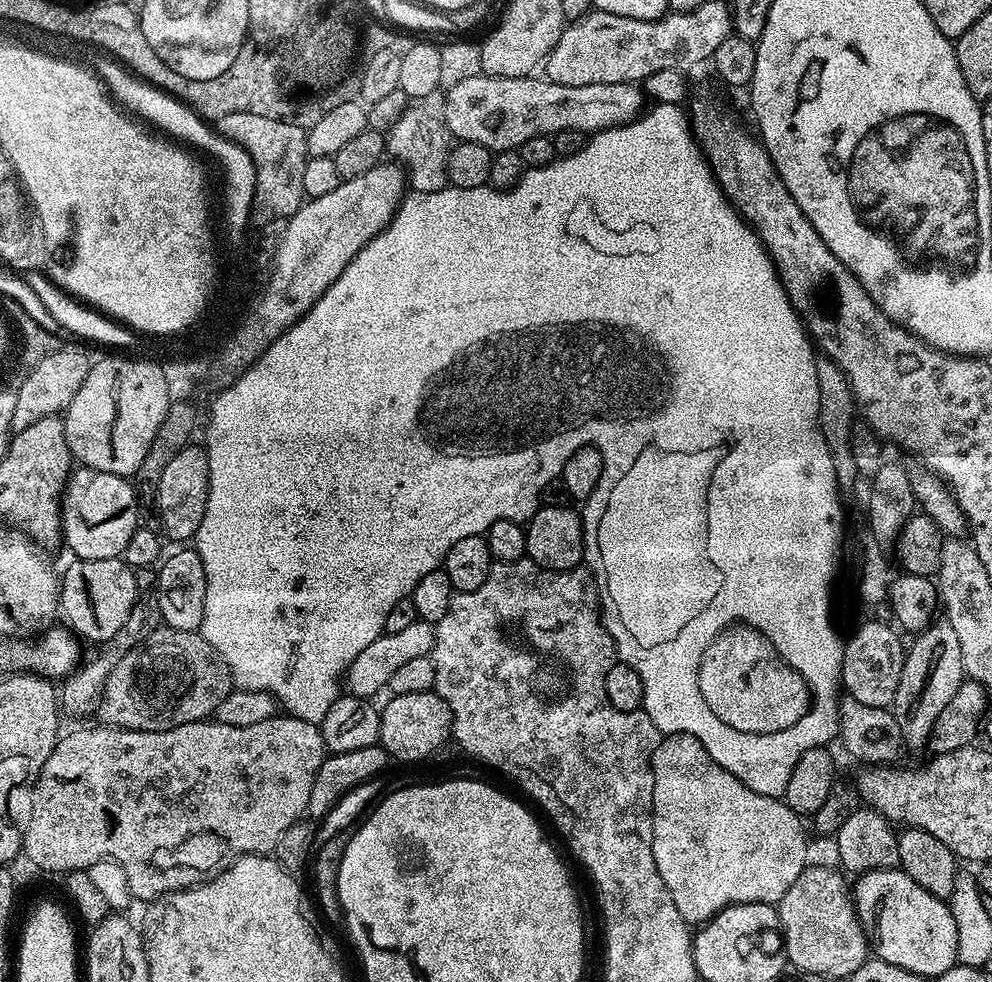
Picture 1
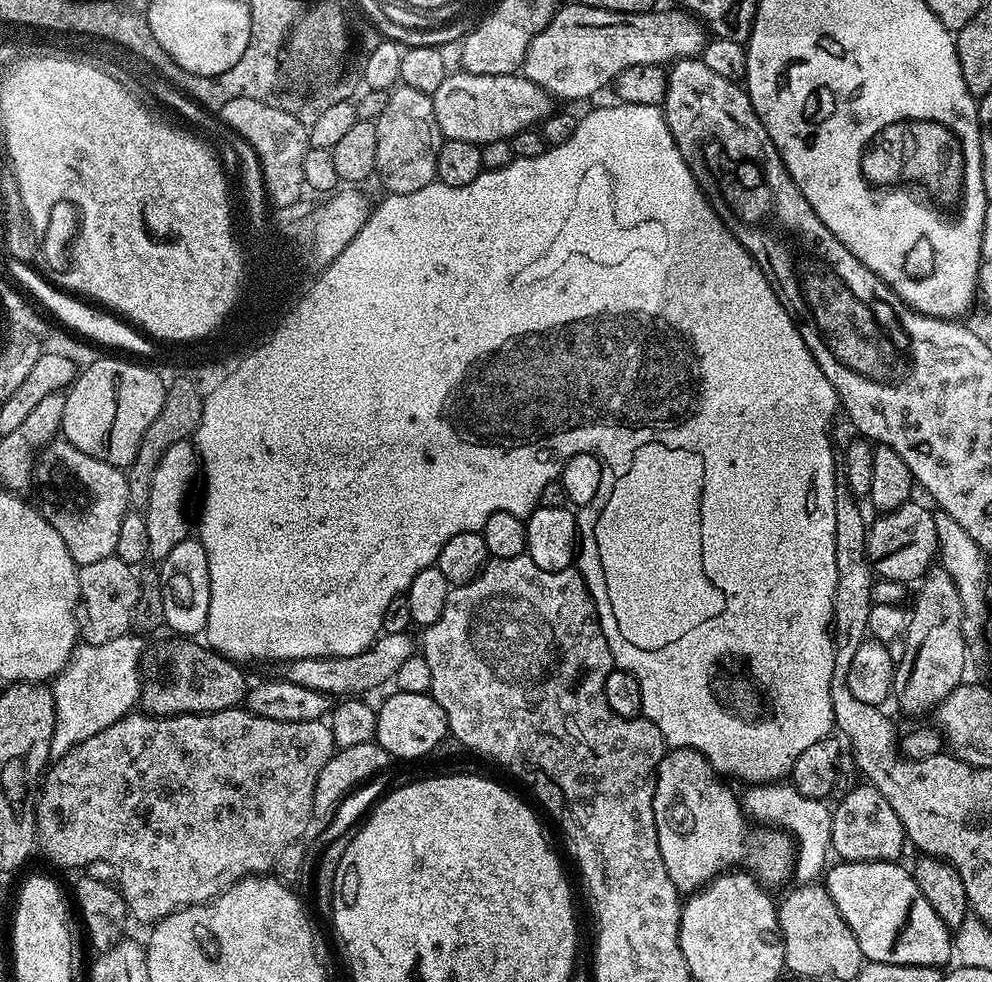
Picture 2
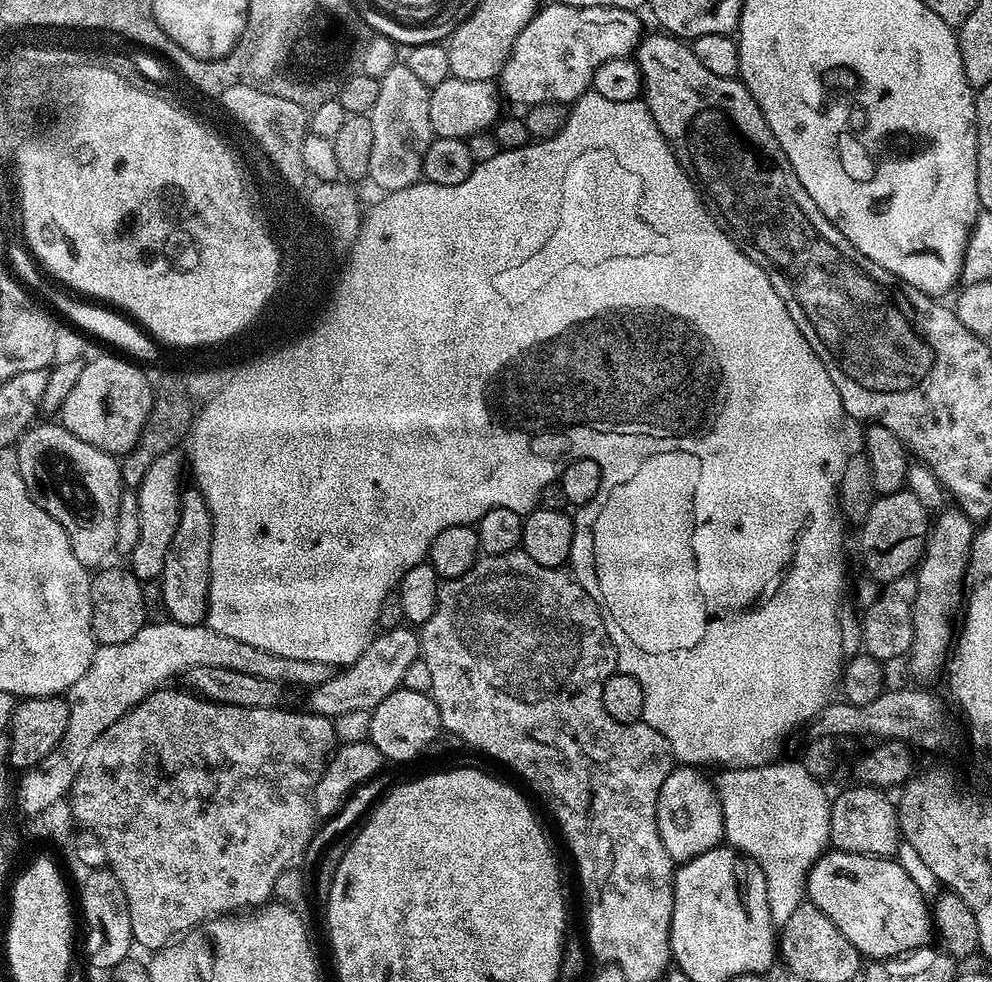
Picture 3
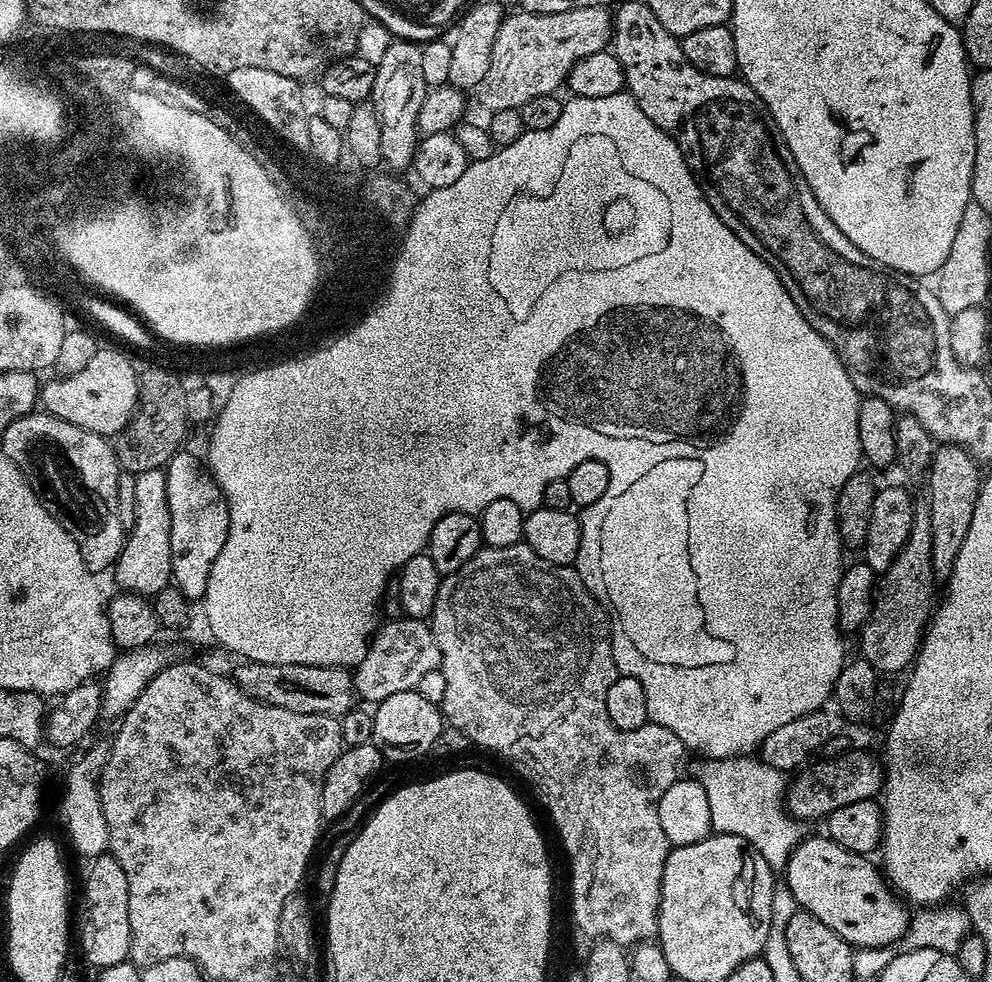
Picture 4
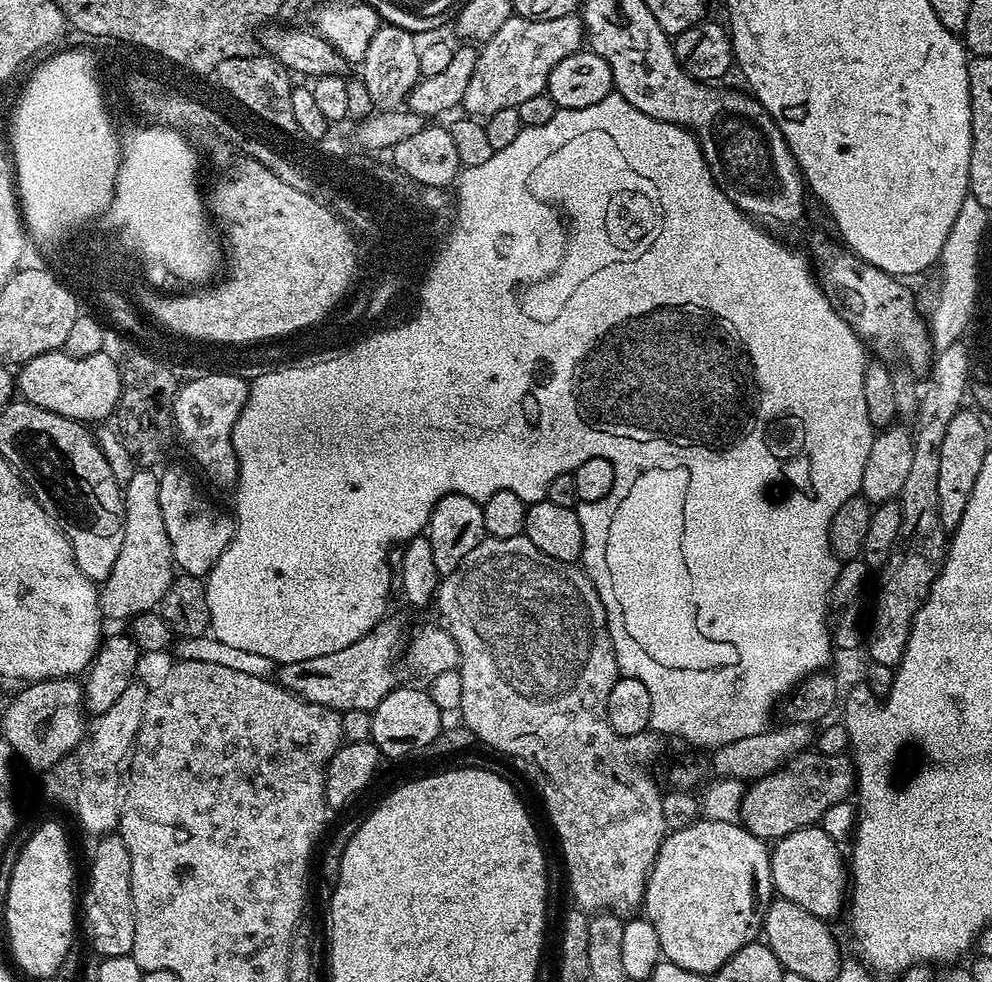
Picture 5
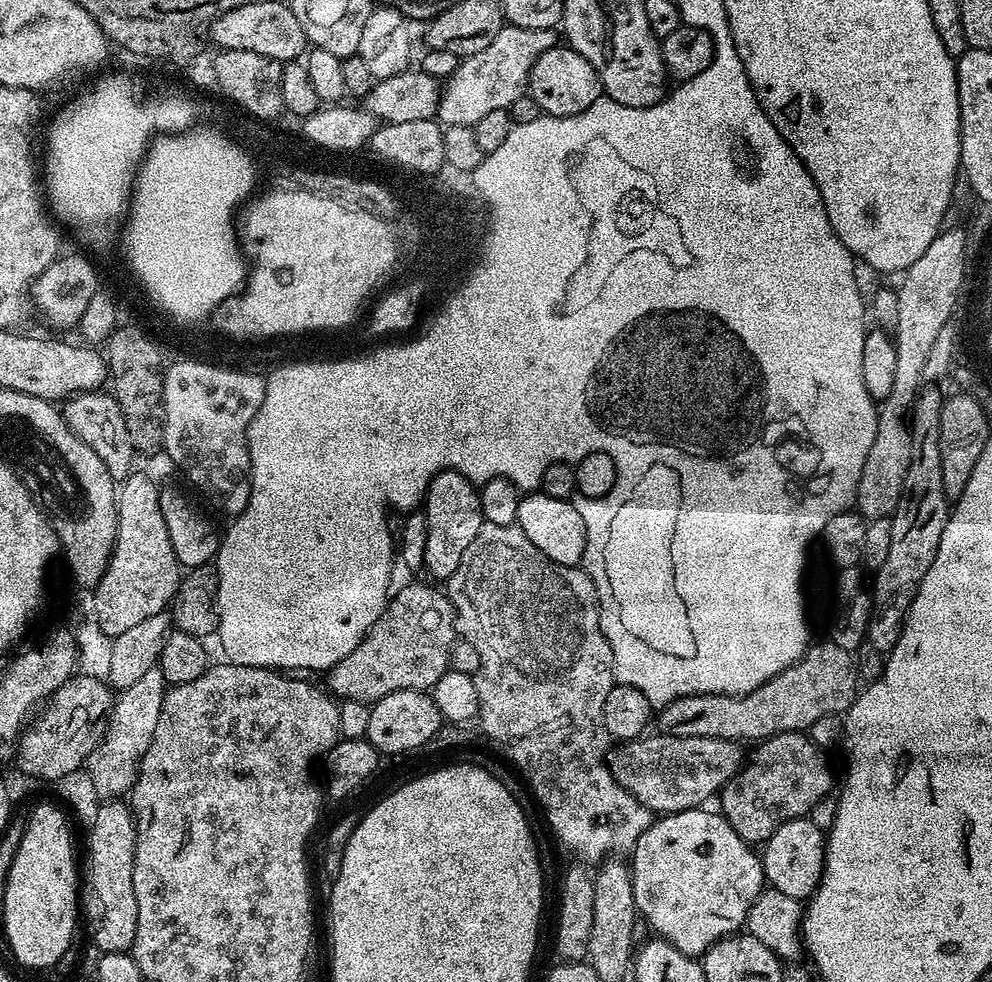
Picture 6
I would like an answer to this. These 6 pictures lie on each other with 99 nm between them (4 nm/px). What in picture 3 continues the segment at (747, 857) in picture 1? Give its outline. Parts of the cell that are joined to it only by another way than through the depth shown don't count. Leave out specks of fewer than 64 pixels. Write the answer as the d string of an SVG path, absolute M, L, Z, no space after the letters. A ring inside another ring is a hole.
M696 766L673 767L658 794L658 834L662 834L666 854L670 854L676 862L693 860L698 854L706 854L706 850L717 847L725 839L723 810L716 785L700 772L703 771Z

